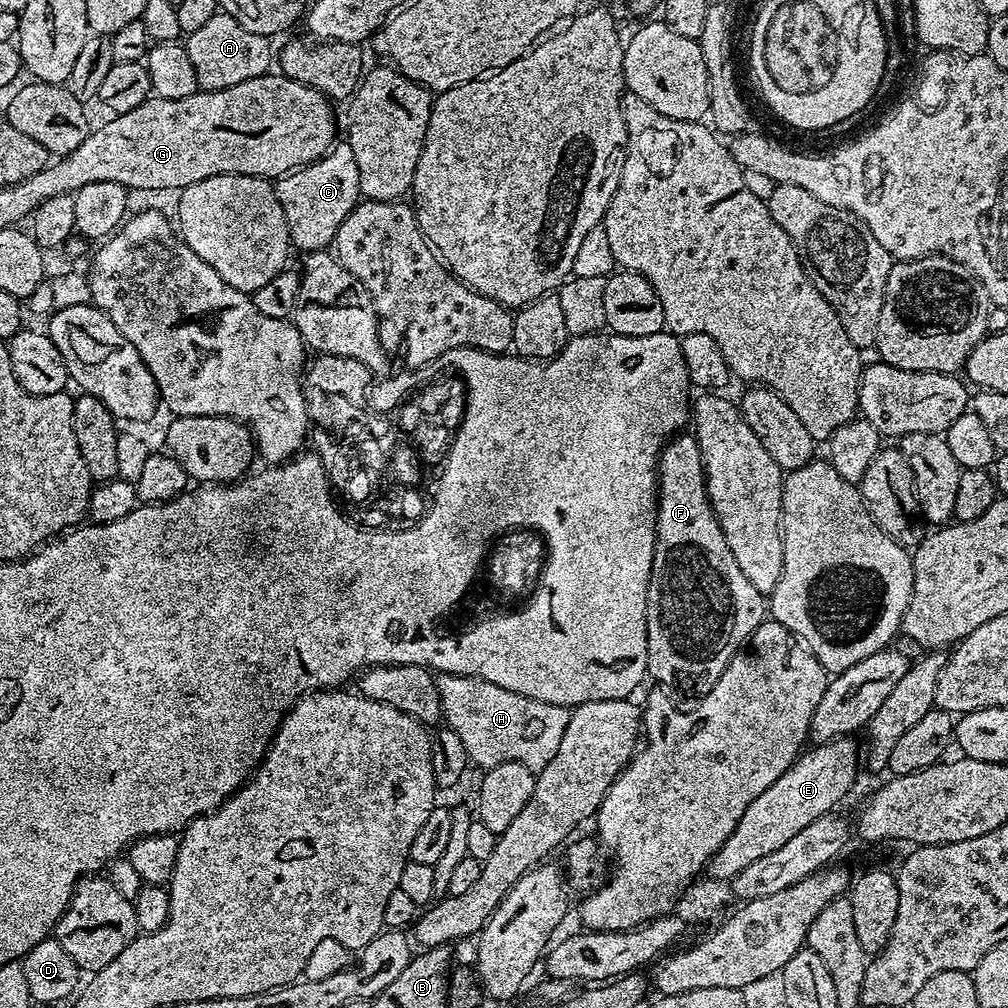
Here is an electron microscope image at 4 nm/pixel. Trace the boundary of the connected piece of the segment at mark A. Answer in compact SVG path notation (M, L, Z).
M216 11L210 22L202 25L202 30L187 33L186 47L194 74L198 78L198 89L202 92L217 92L230 86L238 86L238 82L250 82L250 78L258 78L269 71L274 64L273 41L262 34L250 34L243 26L238 26L230 14Z

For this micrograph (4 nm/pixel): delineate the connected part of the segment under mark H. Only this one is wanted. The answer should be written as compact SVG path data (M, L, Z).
M440 674L436 676L436 689L443 723L462 738L469 761L480 770L516 762L534 773L541 772L554 758L562 734L566 734L569 709L502 690L476 676Z

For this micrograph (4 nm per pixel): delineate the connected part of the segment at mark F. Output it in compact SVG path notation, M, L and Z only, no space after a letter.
M677 434L665 444L656 461L656 541L654 542L654 558L650 570L650 582L648 583L648 605L646 606L646 626L648 627L648 671L649 677L656 679L655 683L669 693L677 692L680 696L689 696L692 702L704 699L710 690L714 690L714 682L722 678L722 670L726 670L728 663L735 658L736 653L741 651L751 640L754 630L766 619L766 598L763 593L754 590L738 570L738 562L734 562L734 554L730 554L730 546L726 546L726 538L720 529L720 521L712 510L712 504L708 501L708 487L704 482L704 463L700 454L700 447L695 436L691 434Z

